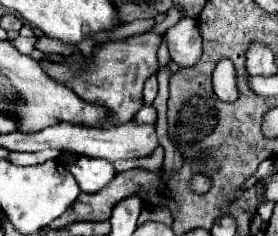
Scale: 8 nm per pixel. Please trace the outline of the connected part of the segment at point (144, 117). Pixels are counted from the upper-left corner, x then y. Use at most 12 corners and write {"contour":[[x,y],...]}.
{"contour":[[143,105],[135,113],[137,123],[157,123],[155,107]]}

